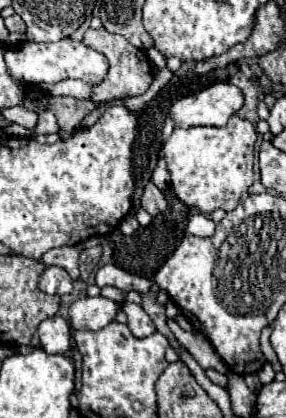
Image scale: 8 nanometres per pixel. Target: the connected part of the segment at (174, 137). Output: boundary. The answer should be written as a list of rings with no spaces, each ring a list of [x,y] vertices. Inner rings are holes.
[[[233,114],[223,128],[175,128],[165,142],[165,160],[171,174],[171,188],[177,198],[205,214],[211,214],[217,208],[223,208],[225,212],[233,210],[247,188],[253,184],[255,140],[255,126],[237,114]]]

